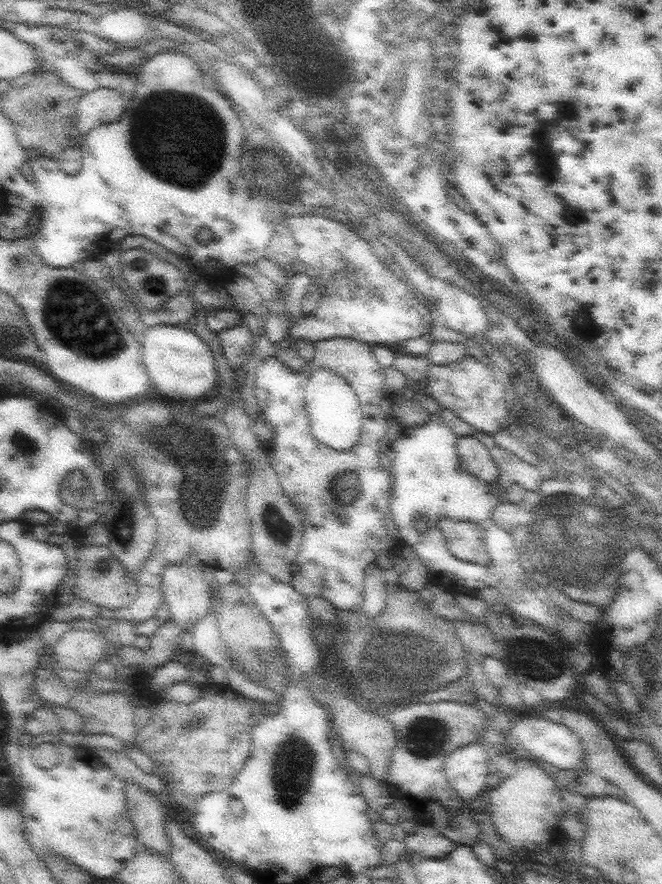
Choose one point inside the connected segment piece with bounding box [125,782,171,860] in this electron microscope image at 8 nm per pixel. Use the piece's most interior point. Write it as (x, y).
(147, 813)

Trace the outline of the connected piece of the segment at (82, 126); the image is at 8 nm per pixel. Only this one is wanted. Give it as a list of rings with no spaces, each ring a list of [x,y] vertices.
[[[99,88],[95,92],[83,94],[77,104],[77,130],[81,134],[87,134],[91,128],[97,128],[99,124],[113,122],[125,112],[125,102],[121,92],[115,92],[111,88]]]

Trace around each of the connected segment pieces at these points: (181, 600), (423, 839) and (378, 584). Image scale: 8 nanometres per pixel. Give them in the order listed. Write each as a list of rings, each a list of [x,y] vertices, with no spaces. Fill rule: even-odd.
[[[185,562],[167,566],[161,574],[161,582],[169,620],[177,622],[183,630],[193,630],[203,616],[211,614],[213,594],[209,576],[199,568],[185,566]]]
[[[417,824],[415,832],[409,834],[405,842],[411,854],[419,854],[431,860],[443,860],[445,856],[449,856],[449,852],[453,852],[455,846],[453,840],[445,838],[433,826],[425,826],[425,824]]]
[[[371,562],[365,568],[365,596],[363,596],[363,610],[369,614],[369,618],[375,618],[381,614],[381,610],[387,604],[387,590],[385,590],[385,578],[381,574],[383,570],[377,568],[377,562]]]

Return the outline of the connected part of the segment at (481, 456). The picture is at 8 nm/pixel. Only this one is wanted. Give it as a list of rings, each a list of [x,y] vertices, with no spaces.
[[[461,436],[457,440],[457,456],[459,456],[459,462],[465,466],[465,470],[477,476],[479,480],[485,480],[487,484],[499,482],[497,464],[493,462],[487,448],[477,438]]]

